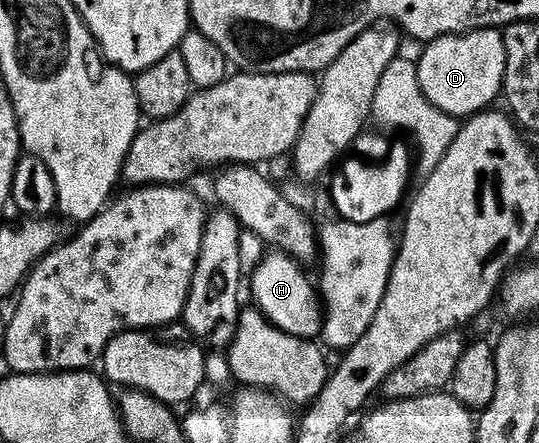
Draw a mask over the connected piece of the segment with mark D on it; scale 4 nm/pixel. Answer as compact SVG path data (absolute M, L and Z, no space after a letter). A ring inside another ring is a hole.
M471 29L467 33L447 33L426 42L416 67L417 79L425 99L434 107L458 119L466 119L472 113L486 110L494 97L500 96L505 75L505 43L502 32L498 29Z

